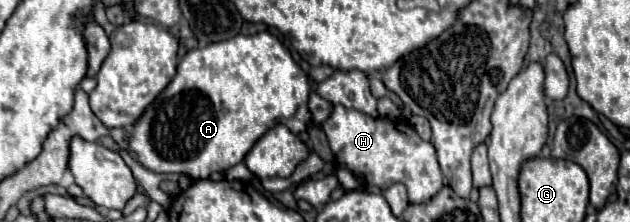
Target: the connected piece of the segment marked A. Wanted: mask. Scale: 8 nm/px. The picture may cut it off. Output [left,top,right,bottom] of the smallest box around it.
[128,32,312,180]

